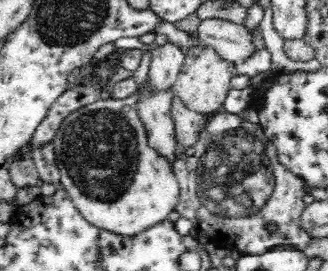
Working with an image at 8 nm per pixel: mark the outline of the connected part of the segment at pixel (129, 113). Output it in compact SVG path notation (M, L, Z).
M144 51L139 67L133 72L137 89L125 99L108 98L86 105L66 117L54 137L57 151L60 182L68 191L76 208L91 225L123 239L134 239L167 220L180 196L180 185L172 165L149 145L147 134L138 114L138 101L146 83L152 52Z

